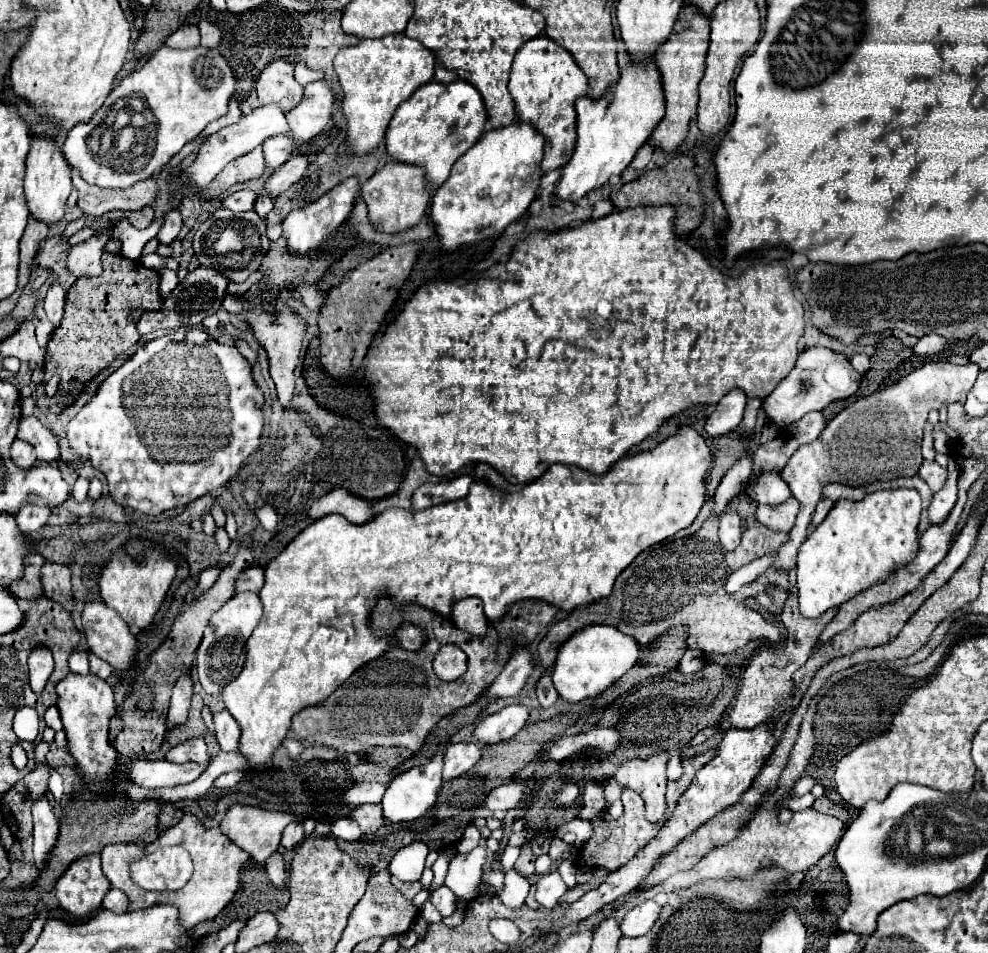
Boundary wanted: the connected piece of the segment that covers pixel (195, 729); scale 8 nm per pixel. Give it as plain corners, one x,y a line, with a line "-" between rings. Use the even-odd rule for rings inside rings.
195,694
193,700
191,700
191,710
189,710
189,720
187,720
187,724
169,730
169,732
165,734
165,742
167,742
167,744
163,744
161,750
159,750
157,754
153,754
153,758
163,760
165,754
167,754
173,746
177,746
177,744
181,744
181,742
185,742
185,740
191,740
191,738
203,738
203,740
207,742
209,754
211,754
211,756
217,756
217,754
219,754
219,746
215,744
213,734
211,734
211,732
207,730
207,726
203,724
201,708
203,708
203,700
201,700
199,694

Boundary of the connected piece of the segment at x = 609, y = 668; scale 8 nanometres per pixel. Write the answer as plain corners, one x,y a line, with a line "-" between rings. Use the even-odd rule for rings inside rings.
589,626
573,634
561,648
553,668
553,684
559,696
567,702
581,702
595,698
611,688
627,670
631,670
641,656
635,638
615,630
613,626

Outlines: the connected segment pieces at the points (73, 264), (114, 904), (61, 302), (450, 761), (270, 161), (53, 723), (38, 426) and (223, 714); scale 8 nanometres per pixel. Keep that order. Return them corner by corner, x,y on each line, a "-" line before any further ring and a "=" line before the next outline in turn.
99,228
87,242
73,246
69,254
69,270
77,278
101,274
101,254
105,246
101,238
109,238
109,236
111,236
111,228
=
111,888
111,890
107,892
105,900
103,900
103,908
105,908
105,910
111,910
111,912
115,912
115,914
125,914
125,912
127,912
127,906
129,906
127,896
125,896
121,890
115,890
115,888
=
57,282
49,286
49,292
45,296
45,314
53,326
59,326
63,318
63,306
65,306
65,288
=
461,742
461,744
449,744
445,752
445,764
443,764
443,780
453,780
465,774
471,766
475,766
481,758
481,748
473,742
=
289,136
267,138
267,142
263,142
265,164
277,170
279,166
283,166
283,162
287,162
287,158
291,158
293,150
295,150
295,140
291,140
=
49,706
49,708
47,708
47,712
45,712
45,722
47,722
47,726
53,728
53,730
63,730
63,724
61,724
57,706
=
35,416
21,418
19,432
17,432
16,437
19,440
29,442
35,448
37,458
41,462
55,462
55,460
59,460
59,438
57,438
57,434
53,430
45,428
=
221,710
213,714
213,724
215,724
215,738
221,750
235,752
239,746
239,724
235,722
235,718
227,710

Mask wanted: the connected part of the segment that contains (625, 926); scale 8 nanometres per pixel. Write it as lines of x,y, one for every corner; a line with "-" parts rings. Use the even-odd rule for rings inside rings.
645,900
637,908
629,910
625,920
621,922
623,936
645,936
653,928
661,910
663,906
657,904
655,900

